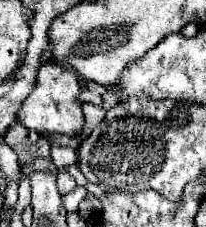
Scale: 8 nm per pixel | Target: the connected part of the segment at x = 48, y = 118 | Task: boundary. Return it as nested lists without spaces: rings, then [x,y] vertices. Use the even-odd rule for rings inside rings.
[[[46,62],[38,70],[38,80],[34,90],[28,94],[26,102],[18,110],[18,120],[28,128],[36,130],[38,134],[50,132],[50,134],[66,134],[66,136],[78,136],[84,128],[84,112],[82,102],[78,100],[82,92],[82,86],[78,82],[78,74],[70,68],[62,68],[54,62]]]

